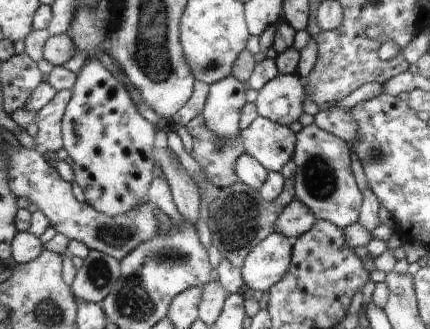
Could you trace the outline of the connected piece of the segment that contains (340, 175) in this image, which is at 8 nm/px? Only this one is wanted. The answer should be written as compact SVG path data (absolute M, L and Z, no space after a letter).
M315 123L304 126L297 135L292 159L296 164L295 200L306 205L317 220L330 221L344 230L354 226L363 203L362 193L352 175L352 153L346 141L320 129Z

